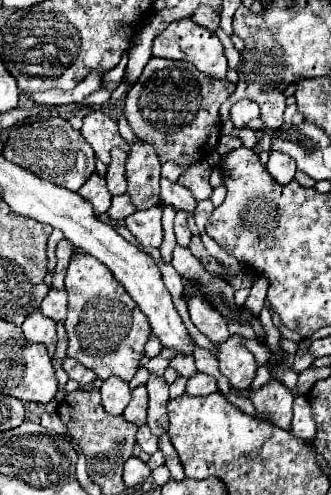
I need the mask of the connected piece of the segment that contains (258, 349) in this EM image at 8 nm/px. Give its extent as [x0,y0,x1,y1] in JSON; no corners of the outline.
[243,339,271,366]

